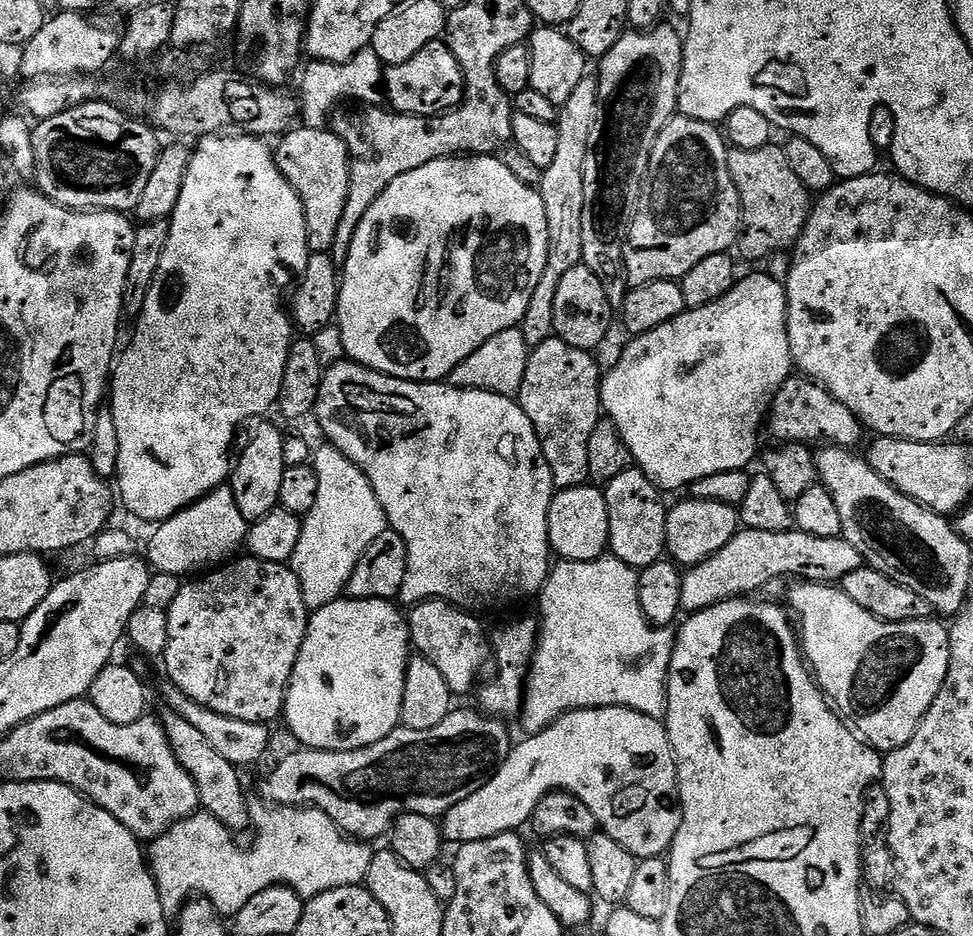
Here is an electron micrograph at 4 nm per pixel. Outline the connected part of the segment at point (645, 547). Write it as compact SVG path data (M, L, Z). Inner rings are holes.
M630 467L614 482L603 489L606 510L610 514L610 538L608 552L618 557L626 566L642 569L662 559L666 552L666 518L668 508L661 489L646 478L638 467ZM661 496L661 497L660 497Z

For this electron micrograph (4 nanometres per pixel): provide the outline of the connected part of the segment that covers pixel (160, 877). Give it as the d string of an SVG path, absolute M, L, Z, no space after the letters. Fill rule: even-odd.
M253 807L250 812L250 824L254 832L256 828L256 841L252 848L239 848L232 841L235 840L233 833L222 826L218 818L203 810L179 820L169 832L163 832L159 838L151 841L146 859L158 886L158 898L162 898L165 916L179 917L184 905L196 897L209 900L221 917L231 918L238 910L242 910L242 906L246 906L246 902L250 902L250 898L254 898L254 894L275 884L288 884L299 896L311 898L331 888L355 888L367 881L374 851L371 843L349 838L325 812L317 808L263 807Z

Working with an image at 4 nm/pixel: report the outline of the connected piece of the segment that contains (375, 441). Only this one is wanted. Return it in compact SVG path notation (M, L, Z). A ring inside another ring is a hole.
M345 358L325 367L316 399L314 420L320 423L320 428L328 439L325 441L331 447L342 450L342 454L346 454L346 458L350 458L350 462L354 462L354 466L362 470L374 494L378 494L378 502L382 502L389 529L397 532L402 542L406 542L406 582L402 582L402 590L398 597L401 605L421 604L423 600L445 600L457 608L476 610L479 604L516 604L519 600L530 599L531 596L532 599L539 597L544 591L550 571L548 519L554 485L550 466L538 442L538 434L530 418L526 418L526 414L513 397L499 396L477 388L453 388L448 382L399 380L397 376L387 376L384 372L376 372L372 368L357 364L355 360Z

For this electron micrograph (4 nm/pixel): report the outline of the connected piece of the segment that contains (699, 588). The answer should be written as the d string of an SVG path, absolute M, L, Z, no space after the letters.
M741 527L718 554L710 554L706 562L691 565L684 572L680 607L688 614L701 612L727 600L751 597L759 593L766 582L792 576L800 576L796 578L804 582L835 585L844 580L846 574L862 567L865 567L862 554L858 554L858 550L854 550L841 535L814 538L814 534L799 530L774 534L771 530Z

